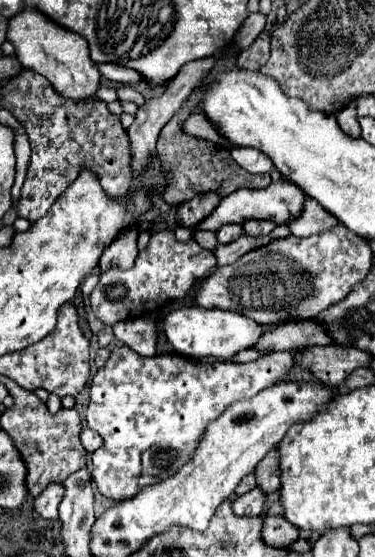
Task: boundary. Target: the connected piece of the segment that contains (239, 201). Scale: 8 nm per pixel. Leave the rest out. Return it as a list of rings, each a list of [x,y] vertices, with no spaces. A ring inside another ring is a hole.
[[[287,180],[271,182],[263,190],[241,188],[241,190],[233,192],[233,194],[225,196],[221,200],[221,204],[205,220],[201,220],[197,226],[193,226],[193,232],[197,232],[197,230],[213,230],[213,232],[217,232],[223,224],[233,224],[233,222],[243,224],[249,218],[257,218],[257,220],[269,218],[269,220],[273,220],[277,224],[285,224],[289,218],[295,218],[301,212],[301,202],[305,202],[305,194],[293,182],[287,182]]]

